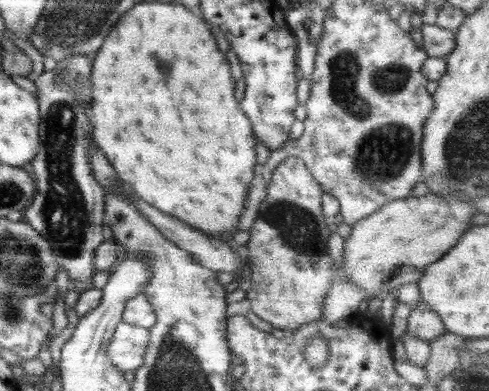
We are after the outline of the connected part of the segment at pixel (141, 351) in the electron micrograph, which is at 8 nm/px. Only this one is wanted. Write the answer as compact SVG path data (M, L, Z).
M127 323L116 325L110 345L106 347L108 360L123 373L138 370L144 362L146 347L150 341L149 328Z

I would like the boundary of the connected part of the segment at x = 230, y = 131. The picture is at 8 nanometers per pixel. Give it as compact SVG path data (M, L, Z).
M143 1L137 3L130 11L122 16L120 22L112 28L108 38L104 39L102 48L95 54L94 65L91 68L92 100L89 108L91 112L93 140L101 151L110 160L112 168L116 170L117 178L125 181L131 189L160 212L166 213L186 225L221 239L220 234L234 234L238 221L247 203L247 193L254 176L254 167L257 165L255 146L257 139L253 133L250 119L240 110L238 100L234 98L234 80L230 73L230 64L226 56L216 45L216 39L210 32L210 25L201 16L188 11L178 2Z

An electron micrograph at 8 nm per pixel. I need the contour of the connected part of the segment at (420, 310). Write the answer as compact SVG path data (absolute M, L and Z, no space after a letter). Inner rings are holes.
M422 298L417 305L409 307L409 315L403 327L418 340L430 344L435 338L445 330L442 319L428 306Z

